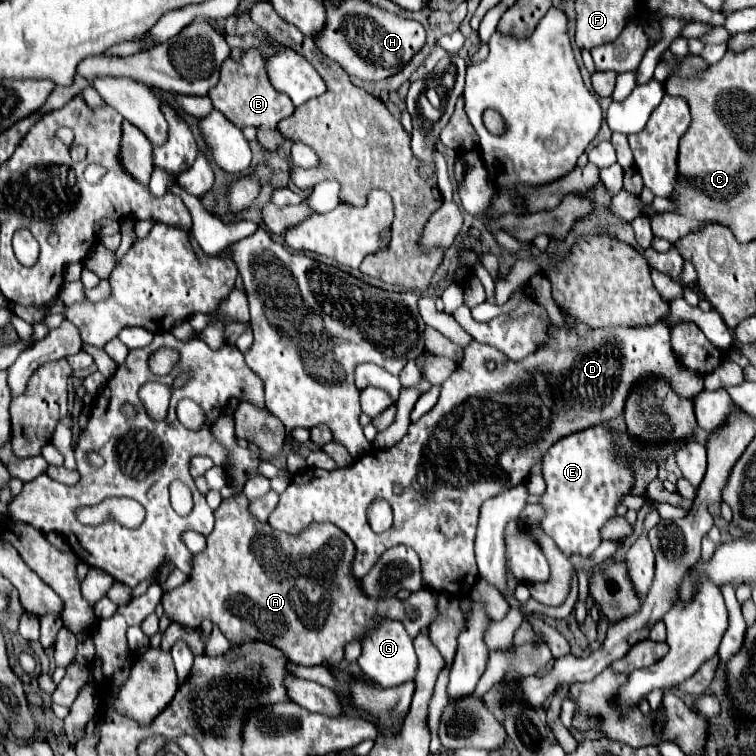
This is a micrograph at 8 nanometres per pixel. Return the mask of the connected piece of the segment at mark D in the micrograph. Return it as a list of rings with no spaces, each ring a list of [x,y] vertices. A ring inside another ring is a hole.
[[[523,296],[519,306],[511,310],[507,316],[509,318],[537,316],[537,318],[547,320],[549,342],[537,348],[537,352],[533,352],[529,358],[511,362],[497,348],[471,340],[463,348],[463,358],[457,364],[457,370],[443,382],[443,392],[437,406],[429,410],[423,418],[413,422],[409,426],[409,432],[395,446],[375,448],[369,454],[355,460],[351,466],[339,468],[333,472],[327,472],[321,468],[305,468],[303,472],[295,474],[287,490],[281,494],[277,508],[271,512],[269,524],[289,534],[297,534],[299,530],[309,526],[309,522],[331,522],[339,526],[341,530],[347,530],[347,536],[353,540],[357,548],[357,556],[353,562],[353,574],[357,578],[363,578],[365,572],[369,572],[375,566],[375,562],[381,558],[385,550],[399,544],[409,546],[417,552],[421,560],[423,580],[429,588],[433,588],[435,592],[453,592],[453,596],[457,598],[469,596],[471,588],[479,580],[475,554],[473,554],[473,542],[475,542],[479,508],[487,498],[493,498],[501,494],[503,490],[521,484],[531,472],[535,458],[541,458],[557,440],[569,434],[581,432],[585,428],[597,426],[597,424],[607,424],[609,420],[621,416],[631,388],[641,380],[661,378],[681,398],[695,396],[697,392],[701,392],[703,376],[689,372],[689,368],[681,366],[681,362],[671,350],[669,332],[673,326],[681,322],[697,324],[701,332],[725,353],[733,344],[729,328],[725,326],[723,318],[717,312],[701,312],[699,308],[691,308],[683,298],[671,300],[669,314],[661,318],[659,322],[651,326],[637,326],[637,328],[627,328],[627,326],[589,328],[585,322],[575,318],[565,308],[561,308],[561,312],[571,320],[571,328],[553,324],[551,318],[547,316],[547,310],[539,302],[535,302],[529,296]],[[489,358],[497,362],[497,368],[493,372],[485,368],[485,360]],[[453,454],[459,454],[459,460],[455,460]],[[395,482],[401,482],[401,486],[405,488],[401,496],[393,494]],[[379,498],[387,500],[393,506],[393,514],[395,514],[395,522],[391,530],[385,534],[375,534],[365,518],[367,506]],[[441,520],[451,520],[453,532],[443,528]]]

